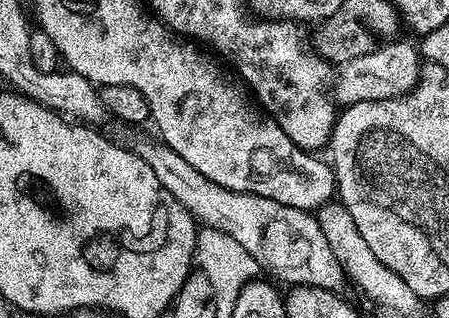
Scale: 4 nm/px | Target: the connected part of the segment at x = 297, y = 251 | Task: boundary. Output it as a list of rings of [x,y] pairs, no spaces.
[[[118,121],[111,137],[124,150],[135,152],[139,160],[147,160],[151,164],[151,172],[159,176],[159,184],[181,204],[201,226],[218,226],[226,230],[247,252],[251,252],[258,267],[270,270],[274,279],[282,278],[290,287],[314,286],[334,292],[344,291],[347,286],[345,269],[327,244],[327,236],[323,236],[323,228],[317,222],[316,213],[303,208],[291,208],[291,204],[279,204],[279,200],[267,200],[267,196],[248,194],[247,192],[231,192],[203,176],[203,172],[195,172],[179,152],[161,141],[160,137],[144,134],[144,129],[136,125]]]

